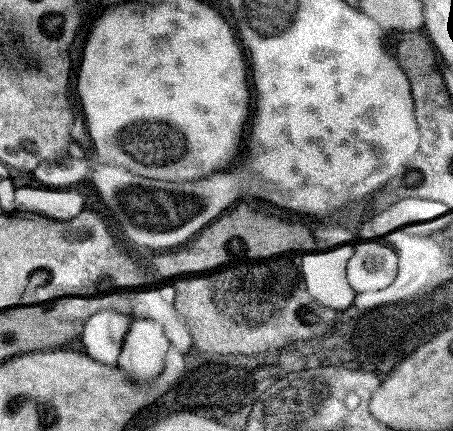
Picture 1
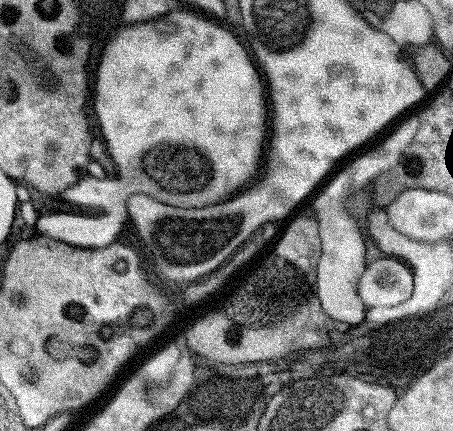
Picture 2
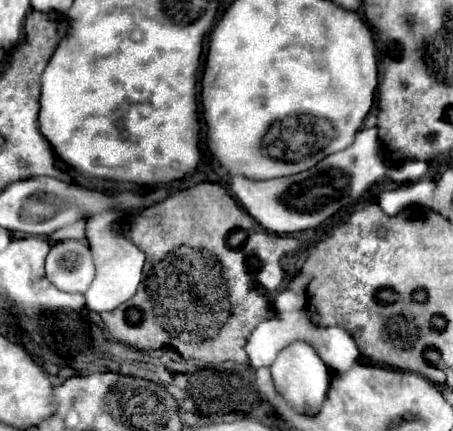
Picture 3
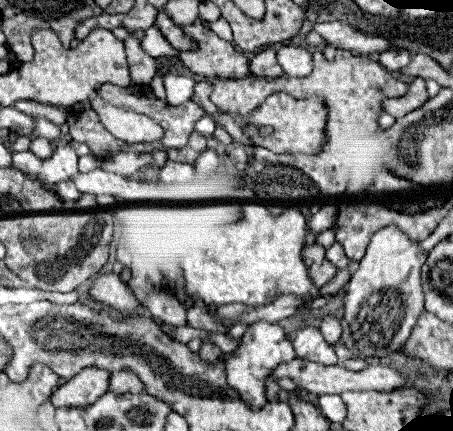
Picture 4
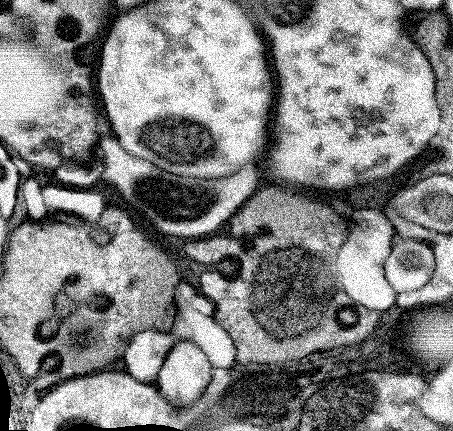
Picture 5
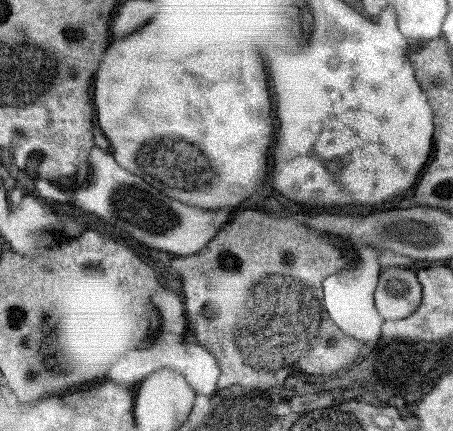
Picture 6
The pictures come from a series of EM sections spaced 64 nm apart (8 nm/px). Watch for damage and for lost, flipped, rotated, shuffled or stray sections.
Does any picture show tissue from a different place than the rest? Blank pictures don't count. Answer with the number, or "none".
4

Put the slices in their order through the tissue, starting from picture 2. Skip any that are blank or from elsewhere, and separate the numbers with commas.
2, 1, 5, 3, 6

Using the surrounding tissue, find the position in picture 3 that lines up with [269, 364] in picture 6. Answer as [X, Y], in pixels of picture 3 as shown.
[195, 340]

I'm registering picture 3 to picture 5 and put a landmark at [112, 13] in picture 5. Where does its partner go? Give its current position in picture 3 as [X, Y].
[364, 7]

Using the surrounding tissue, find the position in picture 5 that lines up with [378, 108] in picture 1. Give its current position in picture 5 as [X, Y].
[398, 86]

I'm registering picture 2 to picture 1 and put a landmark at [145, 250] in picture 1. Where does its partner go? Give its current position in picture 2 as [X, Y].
[179, 282]

